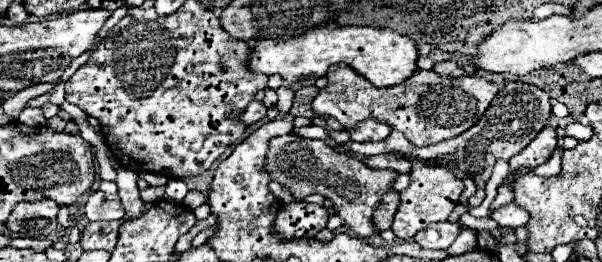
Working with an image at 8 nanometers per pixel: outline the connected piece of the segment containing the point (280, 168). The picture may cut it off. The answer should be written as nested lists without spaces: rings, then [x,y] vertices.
[[[297,134],[277,136],[271,140],[267,158],[265,158],[267,174],[277,180],[283,188],[291,192],[295,200],[305,200],[309,194],[321,194],[335,206],[335,214],[345,222],[345,228],[359,238],[369,238],[379,234],[373,226],[373,212],[381,202],[383,194],[391,190],[391,184],[399,176],[391,170],[375,170],[369,168],[363,160],[339,152],[323,140],[309,140]]]

